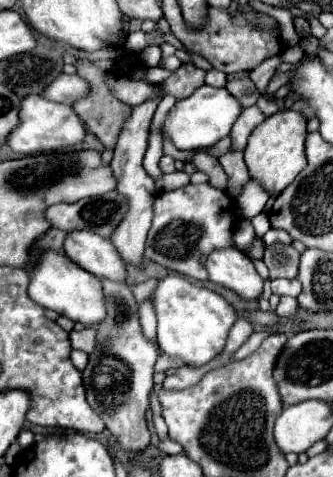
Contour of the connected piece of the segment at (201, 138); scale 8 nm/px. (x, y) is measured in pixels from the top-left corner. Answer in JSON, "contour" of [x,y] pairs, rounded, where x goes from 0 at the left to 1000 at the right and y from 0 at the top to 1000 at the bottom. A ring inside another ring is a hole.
{"contour":[[[607,178],[601,187],[589,187],[589,195],[577,195],[577,203],[559,203],[553,212],[535,212],[517,233],[505,237],[492,262],[486,262],[486,279],[505,283],[523,304],[535,312],[607,312],[607,308],[631,308],[649,296],[685,287],[703,254],[715,249],[715,241],[727,237],[727,220],[709,203],[697,203],[685,195],[685,187],[661,182],[631,182],[631,178]]]}

